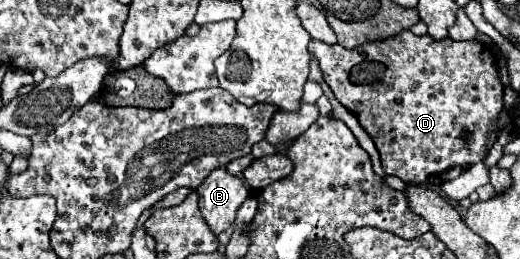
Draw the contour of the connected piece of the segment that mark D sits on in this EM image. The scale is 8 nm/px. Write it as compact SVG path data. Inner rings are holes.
M401 31L395 37L367 43L353 51L337 43L327 45L313 39L309 53L319 61L323 79L333 89L337 101L353 111L361 127L371 135L387 175L397 175L405 183L425 183L427 177L443 173L453 165L483 161L497 139L495 119L503 111L503 85L497 75L495 51L475 39L453 41L445 37L435 41L429 35L417 37L411 31Z

